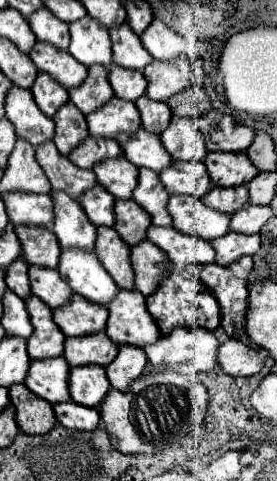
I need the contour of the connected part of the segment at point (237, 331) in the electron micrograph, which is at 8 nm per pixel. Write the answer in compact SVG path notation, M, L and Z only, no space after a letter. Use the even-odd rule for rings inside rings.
M244 255L236 259L236 263L228 267L220 267L216 263L208 263L200 267L200 279L212 291L212 295L220 303L222 327L232 337L244 345L252 345L246 327L244 315L248 307L248 273L252 269L252 257Z

